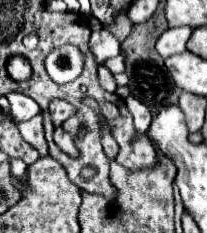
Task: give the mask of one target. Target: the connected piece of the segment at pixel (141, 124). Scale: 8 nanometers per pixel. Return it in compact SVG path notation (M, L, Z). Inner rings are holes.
M128 96L124 102L126 102L130 114L134 116L134 128L136 128L138 132L146 134L146 128L150 126L150 116L152 116L150 110L148 110L138 98L134 98L134 96Z

